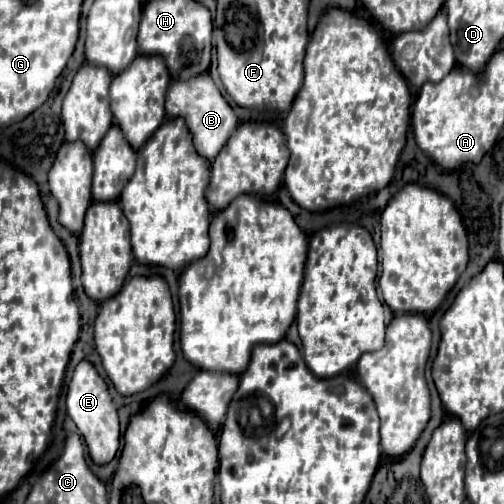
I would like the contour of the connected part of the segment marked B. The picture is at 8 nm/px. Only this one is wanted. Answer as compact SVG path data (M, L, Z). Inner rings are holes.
M203 73L203 75L195 77L195 79L191 79L191 81L173 81L169 85L169 91L167 91L165 109L167 109L169 119L175 119L175 117L185 119L185 125L187 125L189 133L193 135L195 151L201 157L205 157L207 161L213 161L217 157L219 149L227 143L227 139L231 137L231 133L239 125L233 109L223 99L223 95L215 87L215 83L209 77L209 73Z

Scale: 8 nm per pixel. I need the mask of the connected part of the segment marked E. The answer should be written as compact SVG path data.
M81 361L75 367L75 373L69 381L69 391L67 391L67 413L77 425L79 433L83 435L89 455L93 463L97 465L107 465L119 451L119 437L121 437L121 425L119 425L119 415L117 407L113 405L113 399L109 395L107 383L99 377L95 367L89 361Z

